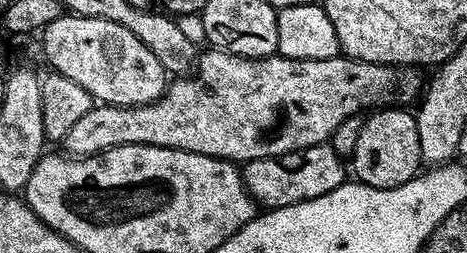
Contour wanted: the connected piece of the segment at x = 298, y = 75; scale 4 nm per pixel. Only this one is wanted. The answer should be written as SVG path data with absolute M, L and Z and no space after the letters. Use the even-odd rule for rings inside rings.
M215 47L209 51L197 57L193 74L175 79L178 80L175 84L174 81L167 83L163 96L150 104L95 103L88 114L84 114L84 118L77 120L72 130L68 130L60 142L61 147L66 147L63 149L74 158L95 156L116 146L151 144L231 162L259 160L327 143L344 118L352 118L379 106L410 106L424 92L424 79L418 73L421 71L414 66L369 64L341 54L323 60L293 60L277 54L265 56L263 60L253 60L247 56L222 52Z

